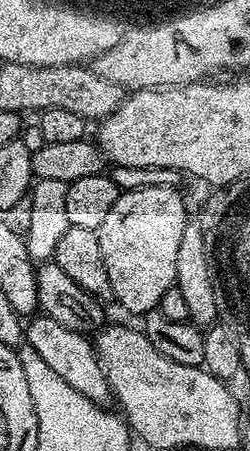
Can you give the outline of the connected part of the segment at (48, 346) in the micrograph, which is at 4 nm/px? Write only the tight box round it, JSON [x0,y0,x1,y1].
[24,313,112,404]

